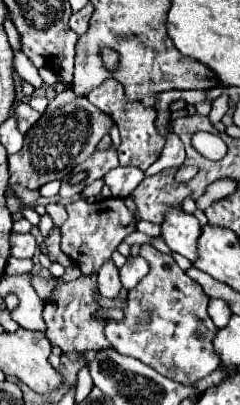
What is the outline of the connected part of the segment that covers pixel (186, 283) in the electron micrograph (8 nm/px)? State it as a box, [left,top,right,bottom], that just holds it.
[105,244,221,384]

